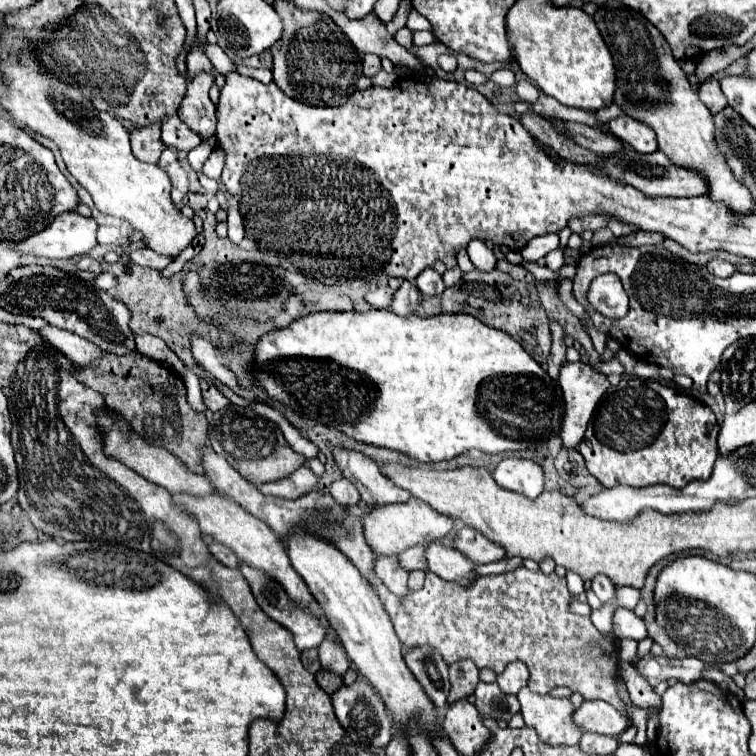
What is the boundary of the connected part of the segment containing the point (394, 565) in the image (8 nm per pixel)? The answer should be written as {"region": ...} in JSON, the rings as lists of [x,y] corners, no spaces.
{"region":[[[382,555],[376,559],[374,563],[374,571],[376,575],[386,583],[386,587],[396,593],[396,595],[404,595],[408,591],[408,573],[404,571],[404,567],[400,567],[398,563],[398,555]]]}

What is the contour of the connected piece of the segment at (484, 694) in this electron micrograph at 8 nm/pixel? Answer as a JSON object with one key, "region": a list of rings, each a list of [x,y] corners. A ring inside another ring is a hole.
{"region":[[[478,683],[476,691],[476,709],[482,717],[492,717],[496,721],[510,721],[512,715],[520,711],[516,695],[506,695],[496,683]]]}

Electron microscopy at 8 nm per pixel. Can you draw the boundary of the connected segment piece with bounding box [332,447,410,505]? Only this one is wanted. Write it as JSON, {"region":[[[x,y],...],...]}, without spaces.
{"region":[[[334,447],[332,455],[344,477],[348,477],[356,485],[364,503],[384,505],[408,501],[410,493],[384,477],[380,473],[380,467],[370,457],[344,447]]]}

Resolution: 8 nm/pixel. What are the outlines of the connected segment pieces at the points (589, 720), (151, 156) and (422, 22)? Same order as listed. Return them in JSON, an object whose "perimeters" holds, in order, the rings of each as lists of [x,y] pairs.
{"perimeters":[[[[600,699],[584,701],[576,711],[576,723],[584,731],[612,733],[612,735],[620,735],[630,727],[630,719],[626,711],[618,711],[616,707]]],[[[160,121],[156,125],[150,125],[150,129],[136,127],[130,133],[132,133],[134,155],[146,163],[158,163],[160,153],[164,151],[164,143],[160,137]]],[[[410,13],[410,17],[408,17],[408,29],[410,31],[431,31],[432,27],[429,21],[420,15],[420,13]]]]}

